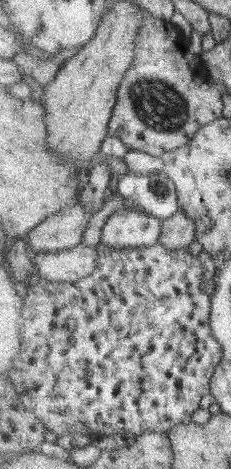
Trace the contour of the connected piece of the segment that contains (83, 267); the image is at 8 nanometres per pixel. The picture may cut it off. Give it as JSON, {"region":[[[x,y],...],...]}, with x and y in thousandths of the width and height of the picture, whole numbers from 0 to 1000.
{"region":[[[338,522],[329,529],[152,544],[182,595],[212,601],[312,601],[381,591],[424,569],[429,525]]]}

